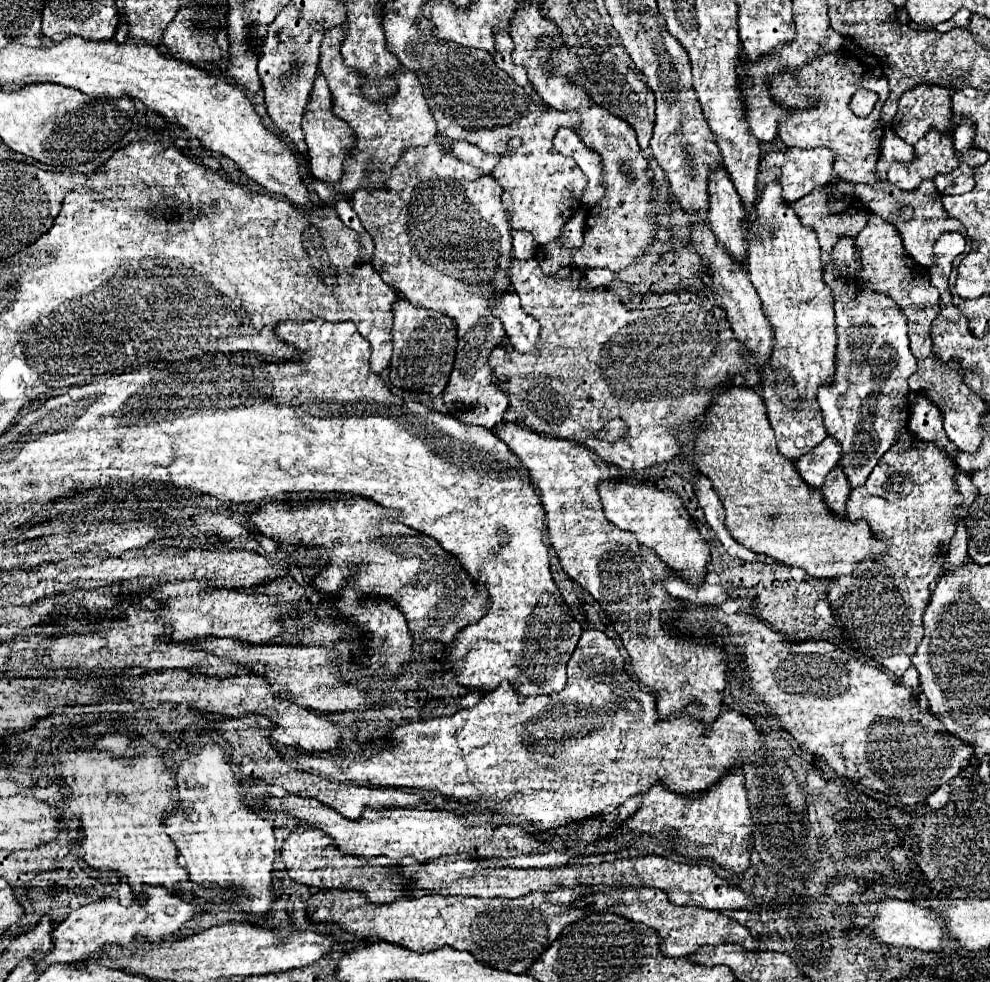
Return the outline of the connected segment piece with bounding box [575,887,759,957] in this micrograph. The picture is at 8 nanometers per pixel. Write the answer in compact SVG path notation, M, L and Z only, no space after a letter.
M623 887L623 889L597 891L583 899L577 899L575 907L585 911L597 911L597 913L609 911L633 923L643 923L655 929L661 939L661 953L665 957L689 957L703 945L721 945L721 943L747 945L747 949L751 951L759 947L759 939L751 935L747 925L741 925L735 919L721 915L719 911L709 911L701 907L677 907L667 899L663 891L651 887Z

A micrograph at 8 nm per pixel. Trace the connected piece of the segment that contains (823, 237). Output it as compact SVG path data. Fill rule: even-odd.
M837 181L835 187L837 187L837 191L841 191L841 193L847 195L849 199L841 199L841 197L833 199L831 197L831 190L829 190L831 189L831 185L825 185L825 187L814 190L791 204L799 219L803 221L803 225L815 229L815 235L817 235L819 245L821 245L823 271L825 271L825 269L829 267L829 263L831 263L831 249L833 249L833 245L837 245L843 237L855 239L855 237L863 231L863 227L869 223L869 219L871 219L871 211L867 211L867 217L853 217L853 215L865 213L865 207L859 205L859 201L855 199L855 191L853 191L853 185L851 185L851 183L847 183L847 181ZM843 213L849 213L849 215L843 215Z

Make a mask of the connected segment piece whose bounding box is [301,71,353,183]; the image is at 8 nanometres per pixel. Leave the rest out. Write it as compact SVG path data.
M317 73L313 91L309 95L309 101L305 105L303 111L303 121L301 121L303 133L305 133L305 141L309 145L309 167L315 179L323 181L323 183L337 183L343 175L343 161L349 157L349 147L353 143L353 131L351 127L341 121L339 117L335 117L331 113L331 93L327 87L327 81L323 77L323 73Z

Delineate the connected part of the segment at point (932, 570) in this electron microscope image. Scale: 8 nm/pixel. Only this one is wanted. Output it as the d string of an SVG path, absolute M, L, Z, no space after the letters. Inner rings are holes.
M908 429L903 432L899 434L899 441L879 459L867 483L863 487L851 489L847 499L847 519L867 521L875 539L887 539L887 553L879 553L879 557L867 557L869 561L861 561L855 573L833 577L827 589L827 601L835 619L827 641L839 645L843 651L861 653L861 657L877 661L897 679L901 679L901 675L911 667L911 657L923 639L923 611L929 605L931 591L943 569L947 545L957 527L954 519L957 506L963 502L963 497L955 489L957 469L943 449L919 441Z

